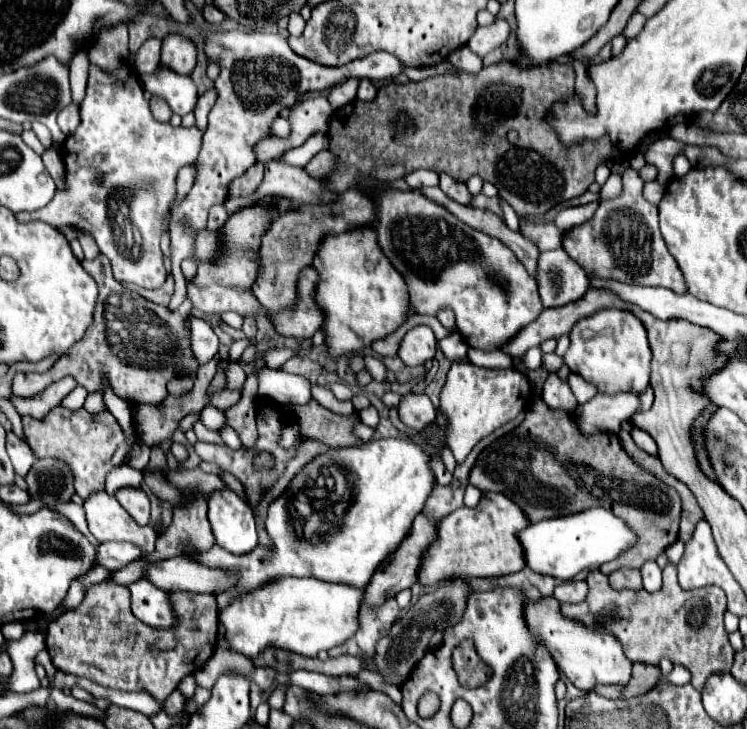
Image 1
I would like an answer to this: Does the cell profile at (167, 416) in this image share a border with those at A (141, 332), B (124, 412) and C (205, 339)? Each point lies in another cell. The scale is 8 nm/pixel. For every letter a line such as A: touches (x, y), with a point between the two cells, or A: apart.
A: touches (151, 403)
B: touches (134, 421)
C: touches (208, 362)

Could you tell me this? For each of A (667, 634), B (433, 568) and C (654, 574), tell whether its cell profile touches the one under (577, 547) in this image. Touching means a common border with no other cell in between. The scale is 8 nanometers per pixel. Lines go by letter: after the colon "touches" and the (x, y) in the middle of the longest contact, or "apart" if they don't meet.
A: touches (586, 570)
B: touches (521, 543)
C: apart

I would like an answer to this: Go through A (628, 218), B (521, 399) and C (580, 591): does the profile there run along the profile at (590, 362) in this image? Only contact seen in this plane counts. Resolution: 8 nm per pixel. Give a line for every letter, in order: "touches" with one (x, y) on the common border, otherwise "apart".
A: apart
B: apart
C: apart

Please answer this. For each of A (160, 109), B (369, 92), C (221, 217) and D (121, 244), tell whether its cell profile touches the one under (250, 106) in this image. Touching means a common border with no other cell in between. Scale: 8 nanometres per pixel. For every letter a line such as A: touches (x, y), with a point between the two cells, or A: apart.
A: apart
B: touches (367, 78)
C: touches (208, 212)
D: touches (200, 148)

